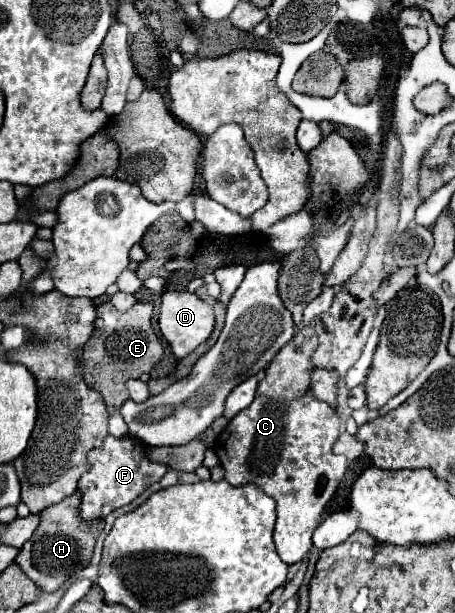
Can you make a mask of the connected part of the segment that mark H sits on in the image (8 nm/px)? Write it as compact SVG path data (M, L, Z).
M76 490L72 496L68 496L62 502L40 512L40 524L34 530L32 538L18 552L16 564L44 592L54 592L68 578L72 578L78 570L82 570L90 564L92 550L94 550L100 530L102 530L100 520L86 522L80 518L80 490Z

